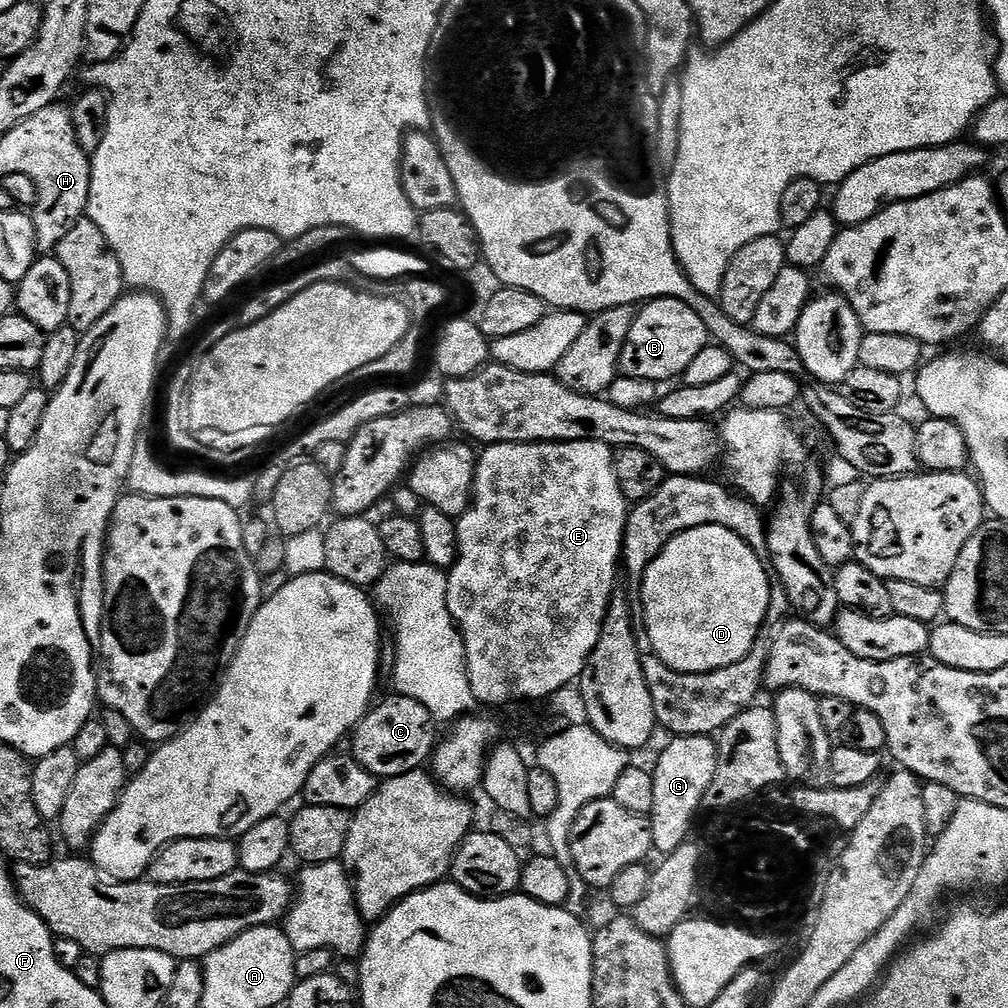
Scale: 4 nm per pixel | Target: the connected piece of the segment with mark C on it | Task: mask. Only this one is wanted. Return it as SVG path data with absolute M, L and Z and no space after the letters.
M391 695L381 704L379 701L369 708L350 736L350 754L370 775L377 778L401 776L423 769L431 761L438 743L438 724L432 719L430 710L409 696Z

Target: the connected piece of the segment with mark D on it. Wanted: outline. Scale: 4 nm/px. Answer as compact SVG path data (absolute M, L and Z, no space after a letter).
M707 524L676 535L647 567L640 583L644 620L656 656L680 673L708 673L741 661L763 629L772 585L768 569L732 530Z

